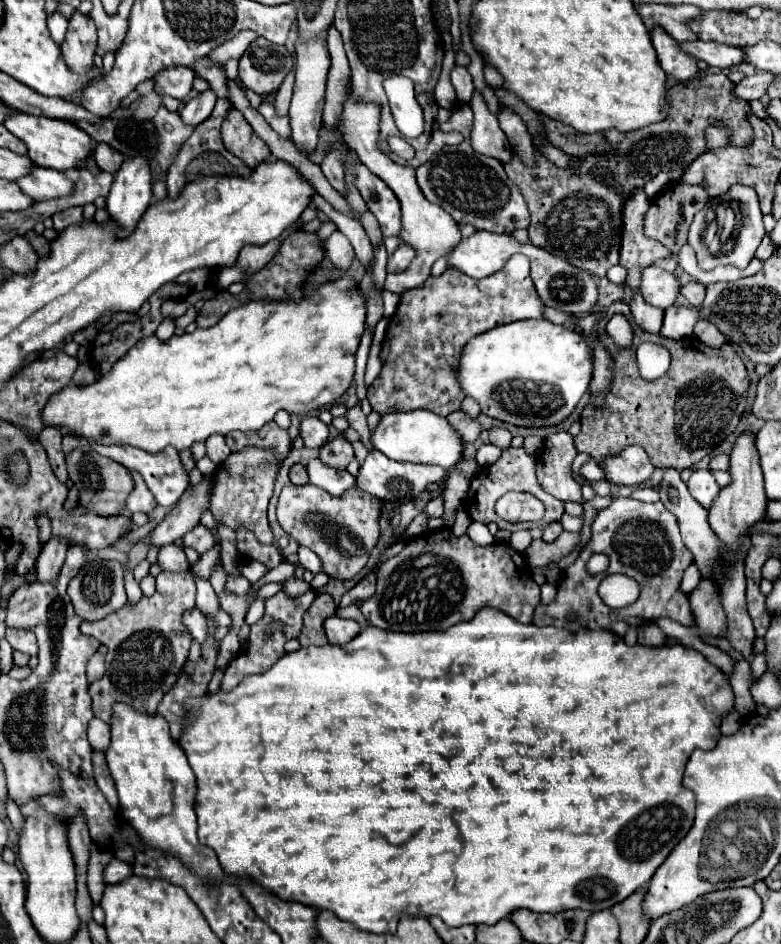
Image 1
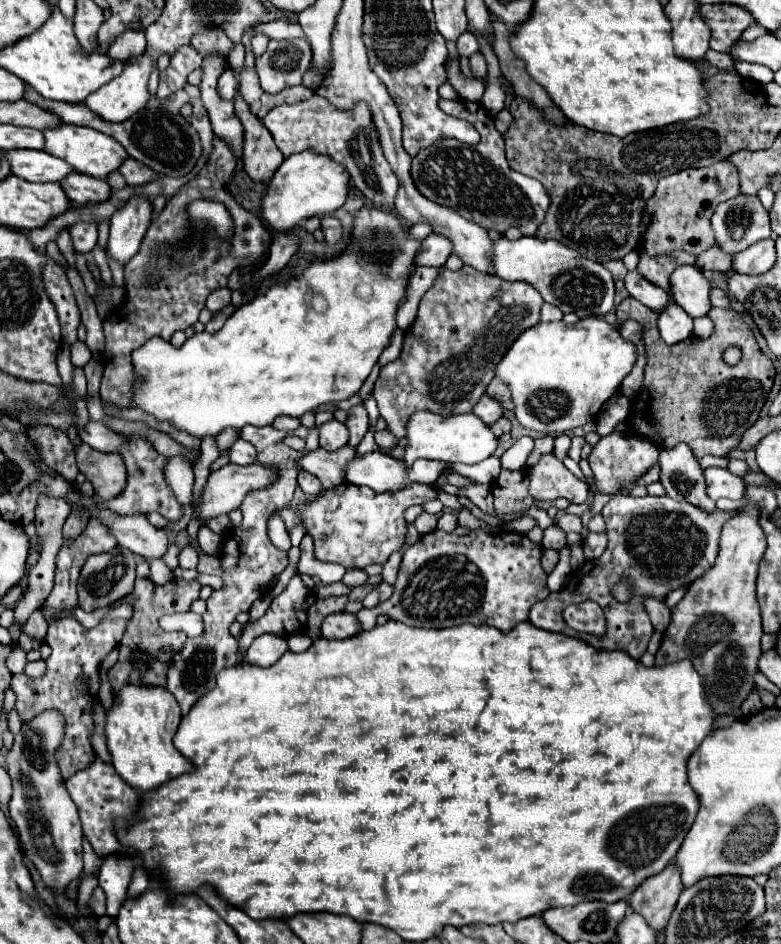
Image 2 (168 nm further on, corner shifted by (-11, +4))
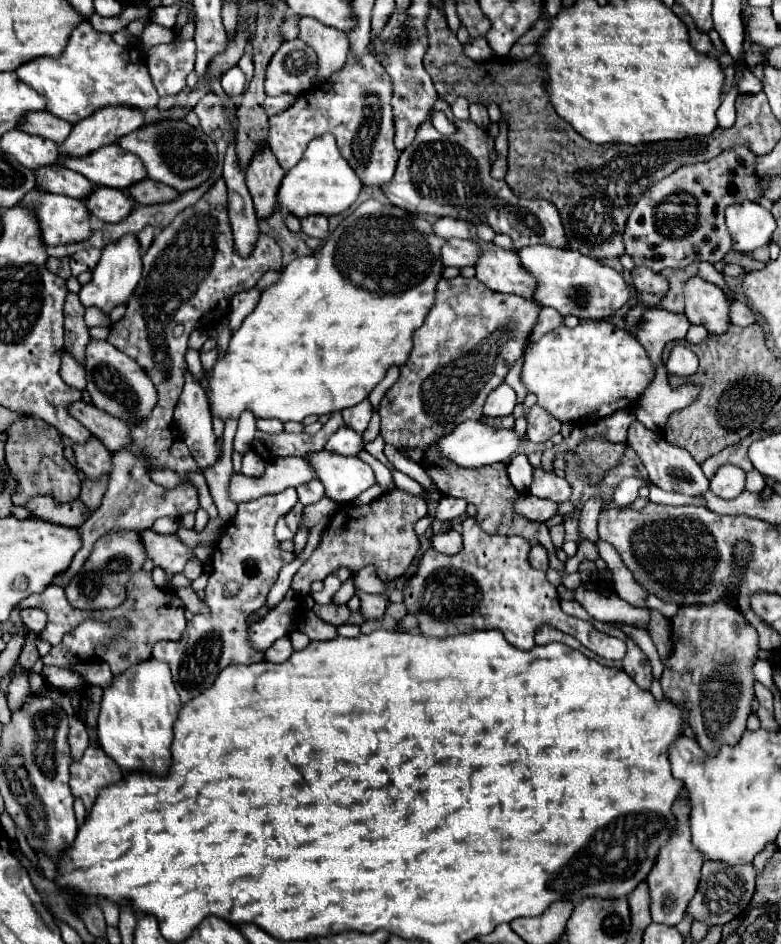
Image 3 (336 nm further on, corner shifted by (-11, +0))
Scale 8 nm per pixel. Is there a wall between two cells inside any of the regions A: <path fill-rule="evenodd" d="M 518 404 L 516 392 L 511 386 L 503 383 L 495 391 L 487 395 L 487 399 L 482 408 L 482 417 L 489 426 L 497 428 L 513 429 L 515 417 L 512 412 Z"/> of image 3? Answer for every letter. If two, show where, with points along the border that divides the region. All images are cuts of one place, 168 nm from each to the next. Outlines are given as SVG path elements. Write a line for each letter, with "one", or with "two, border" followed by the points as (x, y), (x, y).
A: two, border (511, 415), (507, 414), (502, 417), (485, 416), (483, 418)

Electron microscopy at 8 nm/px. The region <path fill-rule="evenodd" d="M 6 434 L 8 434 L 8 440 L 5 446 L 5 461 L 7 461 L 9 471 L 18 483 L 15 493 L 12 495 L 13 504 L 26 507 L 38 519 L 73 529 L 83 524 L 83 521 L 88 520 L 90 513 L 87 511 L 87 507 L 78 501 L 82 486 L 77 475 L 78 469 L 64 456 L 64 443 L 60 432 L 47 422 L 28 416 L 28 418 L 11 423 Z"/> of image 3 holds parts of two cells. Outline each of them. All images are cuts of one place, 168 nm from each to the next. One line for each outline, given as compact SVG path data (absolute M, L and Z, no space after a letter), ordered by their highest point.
M28 416L28 418L11 423L6 434L8 434L8 440L5 446L5 461L18 483L12 495L15 506L26 507L26 504L36 496L51 497L59 504L78 500L82 486L77 475L78 469L64 456L62 435L55 427Z
M36 496L26 504L26 508L38 519L73 529L88 520L90 515L87 507L84 507L84 504L79 503L78 500L59 504L47 496Z

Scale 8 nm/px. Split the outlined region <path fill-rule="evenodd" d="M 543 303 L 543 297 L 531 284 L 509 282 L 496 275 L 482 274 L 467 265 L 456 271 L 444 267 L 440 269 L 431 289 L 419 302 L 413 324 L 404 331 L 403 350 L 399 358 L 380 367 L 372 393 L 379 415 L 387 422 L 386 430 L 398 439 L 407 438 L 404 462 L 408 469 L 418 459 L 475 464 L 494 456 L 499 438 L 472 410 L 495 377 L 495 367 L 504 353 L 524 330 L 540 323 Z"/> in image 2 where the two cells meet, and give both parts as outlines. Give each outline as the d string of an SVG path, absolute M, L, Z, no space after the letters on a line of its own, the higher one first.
M463 265L460 270L448 270L448 268L442 267L440 274L436 277L431 289L428 290L423 298L421 298L417 316L413 321L413 324L405 330L405 338L403 338L402 352L397 360L390 362L383 368L380 367L379 375L375 381L372 396L376 400L379 415L383 417L383 420L387 422L386 430L389 430L393 436L398 439L406 437L407 421L409 421L412 413L417 411L428 411L439 414L440 416L448 417L452 415L472 413L473 407L483 394L486 393L487 386L491 380L495 377L495 367L502 360L504 353L508 352L508 348L513 345L513 342L521 336L524 330L534 328L535 325L540 323L540 310L543 307L543 297L540 297L539 292L532 288L531 284L521 282L509 282L498 278L496 275L482 274L475 268L467 265Z
M417 411L407 421L406 438L408 445L405 451L405 466L411 469L418 459L437 460L453 464L475 464L488 456L494 456L497 450L498 437L494 436L488 424L473 413L452 415L448 417L434 412Z

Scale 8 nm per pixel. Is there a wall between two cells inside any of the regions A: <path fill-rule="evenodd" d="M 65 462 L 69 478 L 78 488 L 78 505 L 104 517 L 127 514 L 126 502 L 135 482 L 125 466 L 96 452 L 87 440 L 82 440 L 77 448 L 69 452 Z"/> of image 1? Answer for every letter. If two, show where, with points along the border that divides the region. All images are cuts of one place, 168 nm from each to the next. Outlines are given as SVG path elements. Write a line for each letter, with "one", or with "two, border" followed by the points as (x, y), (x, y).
A: one

